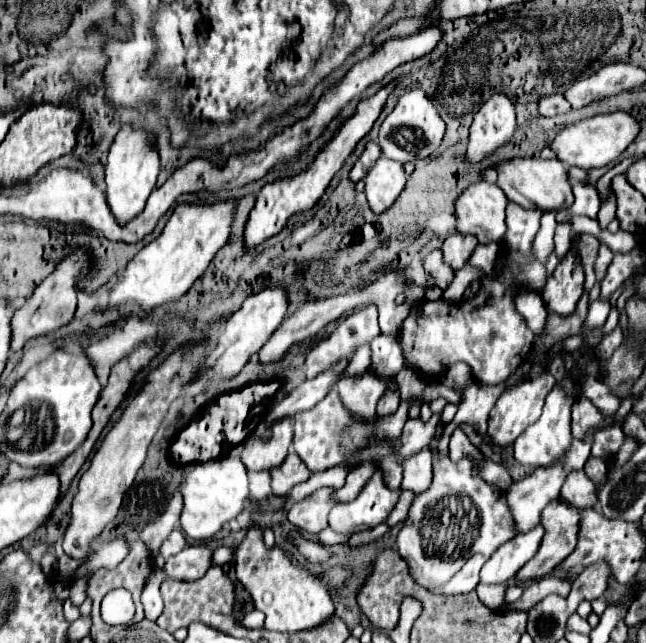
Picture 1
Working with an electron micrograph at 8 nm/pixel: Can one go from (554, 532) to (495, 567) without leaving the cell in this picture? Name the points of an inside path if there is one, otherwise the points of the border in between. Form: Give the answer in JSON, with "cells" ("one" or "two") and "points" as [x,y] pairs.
{"cells":"two","points":[[515,577],[517,571],[537,553],[540,547],[541,541],[545,536],[545,529],[543,529],[541,524]]}

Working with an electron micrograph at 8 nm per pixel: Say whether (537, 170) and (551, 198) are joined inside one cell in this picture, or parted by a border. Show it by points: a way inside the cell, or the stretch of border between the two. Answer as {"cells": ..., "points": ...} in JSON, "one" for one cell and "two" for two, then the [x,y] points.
{"cells":"one","points":[[548,184]]}

